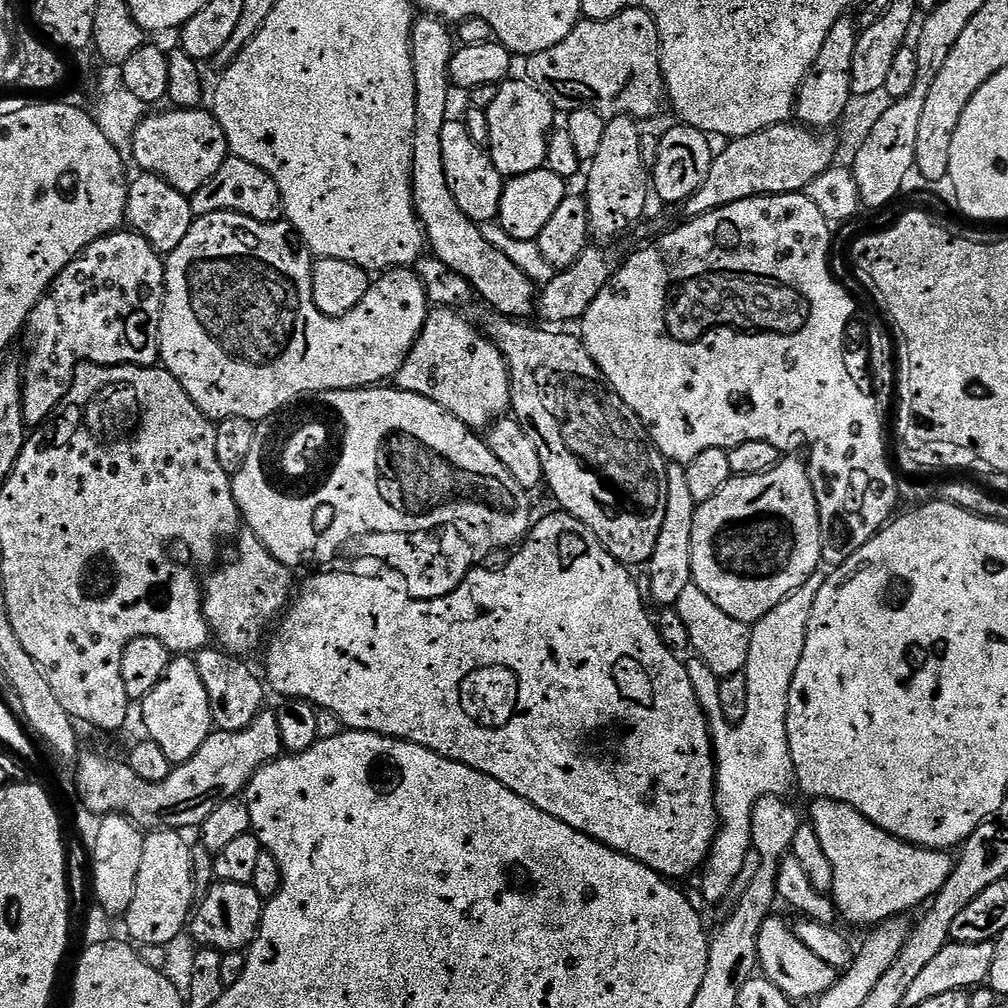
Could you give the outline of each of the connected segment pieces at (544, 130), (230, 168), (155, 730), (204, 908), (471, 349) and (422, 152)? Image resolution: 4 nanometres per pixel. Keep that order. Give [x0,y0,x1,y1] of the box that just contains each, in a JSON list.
[[486,78,557,178],[190,155,285,224],[139,654,214,766],[190,883,265,954],[394,306,512,430],[412,14,538,318]]

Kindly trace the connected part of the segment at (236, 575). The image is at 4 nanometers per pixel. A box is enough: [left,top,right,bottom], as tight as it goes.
[203,531,294,658]

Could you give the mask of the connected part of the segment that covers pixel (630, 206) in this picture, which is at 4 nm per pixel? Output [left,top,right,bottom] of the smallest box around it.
[586,116,650,242]

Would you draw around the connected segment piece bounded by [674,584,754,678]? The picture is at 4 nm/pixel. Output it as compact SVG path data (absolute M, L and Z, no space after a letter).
M696 584L682 590L682 598L674 605L676 612L682 614L682 622L686 622L686 630L690 630L691 651L718 677L726 677L745 671L750 663L748 655L754 651L752 633L749 625L738 622L738 618L730 618L723 610L718 610Z

